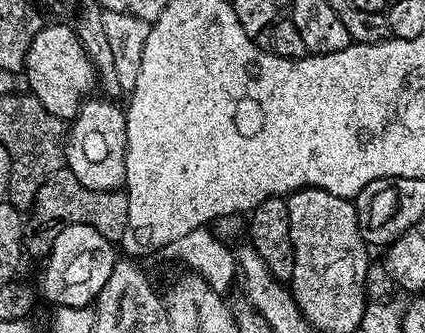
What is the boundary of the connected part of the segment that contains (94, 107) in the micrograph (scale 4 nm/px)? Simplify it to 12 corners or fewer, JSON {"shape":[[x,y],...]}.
{"shape":[[91,96],[65,134],[85,188],[126,183],[127,115]]}

